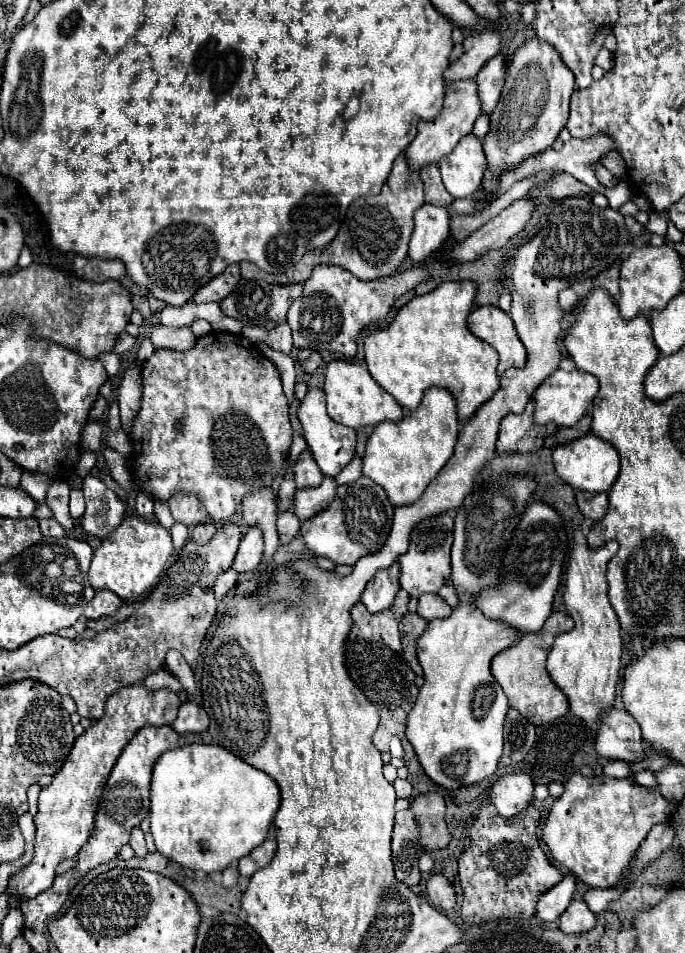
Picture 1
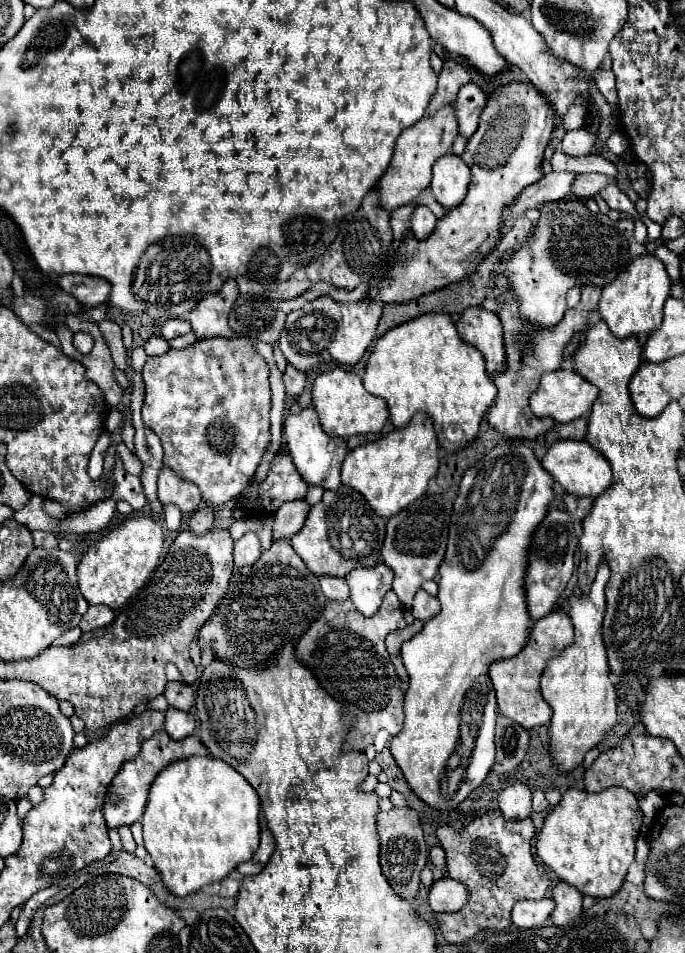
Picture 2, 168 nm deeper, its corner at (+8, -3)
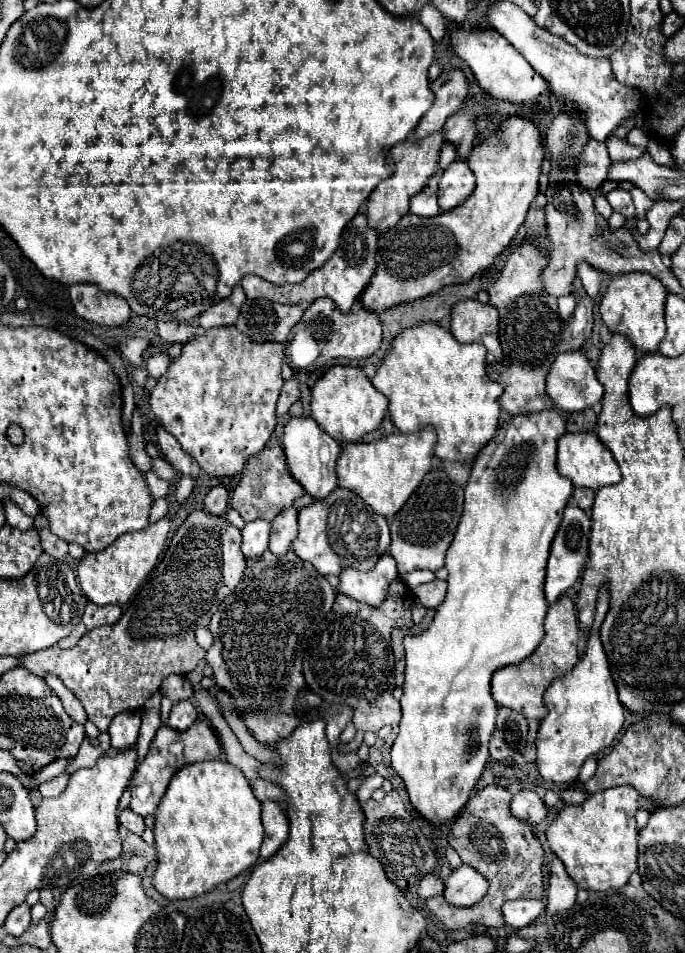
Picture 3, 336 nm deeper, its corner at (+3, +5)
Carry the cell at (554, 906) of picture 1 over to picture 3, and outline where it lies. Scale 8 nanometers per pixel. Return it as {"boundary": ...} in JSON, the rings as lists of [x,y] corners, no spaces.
{"boundary":[[[514,899],[514,901],[506,901],[502,911],[506,925],[514,929],[522,929],[546,911],[546,903],[542,899]]]}

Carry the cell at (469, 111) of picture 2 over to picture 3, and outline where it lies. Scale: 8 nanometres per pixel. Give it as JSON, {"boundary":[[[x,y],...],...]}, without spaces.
{"boundary":[[[470,97],[468,105],[464,105],[460,111],[448,117],[448,121],[444,123],[446,141],[458,147],[458,157],[464,161],[468,159],[476,139],[476,115],[472,107],[474,107],[474,99]]]}

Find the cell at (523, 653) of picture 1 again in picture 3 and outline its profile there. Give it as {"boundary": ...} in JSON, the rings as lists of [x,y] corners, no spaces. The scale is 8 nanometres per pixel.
{"boundary":[[[562,595],[554,605],[548,607],[544,627],[546,627],[544,639],[536,647],[536,651],[532,655],[528,655],[528,659],[516,663],[516,665],[500,667],[492,677],[494,701],[500,707],[510,707],[510,709],[522,713],[526,719],[544,719],[548,715],[548,709],[542,699],[546,687],[550,685],[552,679],[560,677],[562,673],[568,673],[578,661],[578,641],[580,641],[582,631],[578,627],[574,603],[570,601],[570,597]]]}

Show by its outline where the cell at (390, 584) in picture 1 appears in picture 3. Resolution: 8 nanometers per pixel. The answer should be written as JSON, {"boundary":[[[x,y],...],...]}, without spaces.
{"boundary":[[[384,555],[370,571],[344,569],[340,573],[338,591],[370,607],[380,607],[380,603],[386,599],[388,585],[396,577],[396,561],[390,555]]]}

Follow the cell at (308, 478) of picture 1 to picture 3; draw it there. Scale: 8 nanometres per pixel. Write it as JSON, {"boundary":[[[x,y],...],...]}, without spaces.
{"boundary":[[[270,439],[264,451],[248,459],[244,465],[244,471],[240,475],[240,481],[232,493],[230,507],[236,509],[244,521],[272,521],[284,507],[292,505],[296,497],[302,497],[304,489],[300,489],[300,483],[288,473],[288,463],[284,461],[284,449],[280,447],[278,439]]]}

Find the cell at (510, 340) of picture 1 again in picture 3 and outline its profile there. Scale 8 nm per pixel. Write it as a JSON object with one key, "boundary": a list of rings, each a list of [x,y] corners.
{"boundary":[[[464,299],[460,303],[454,305],[452,309],[452,325],[450,325],[452,335],[460,341],[460,343],[482,343],[488,349],[488,363],[496,363],[502,361],[502,347],[500,347],[500,339],[498,339],[498,311],[494,305],[490,303],[480,303],[478,299]]]}

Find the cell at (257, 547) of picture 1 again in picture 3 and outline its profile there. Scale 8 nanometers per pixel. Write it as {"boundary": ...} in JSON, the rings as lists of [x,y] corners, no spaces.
{"boundary":[[[252,521],[242,529],[242,553],[244,557],[260,557],[268,549],[270,539],[270,523],[268,521]]]}

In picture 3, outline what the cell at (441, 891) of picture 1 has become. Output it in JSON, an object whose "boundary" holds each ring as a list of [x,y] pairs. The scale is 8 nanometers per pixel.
{"boundary":[[[462,865],[446,879],[444,899],[454,907],[470,907],[486,895],[486,889],[488,881],[476,869]]]}

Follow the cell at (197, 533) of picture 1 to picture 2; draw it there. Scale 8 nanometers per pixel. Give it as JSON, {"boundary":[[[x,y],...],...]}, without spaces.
{"boundary":[[[201,505],[201,509],[197,509],[193,515],[191,515],[191,521],[189,521],[189,529],[197,535],[203,535],[211,529],[213,525],[213,507],[209,505]]]}

